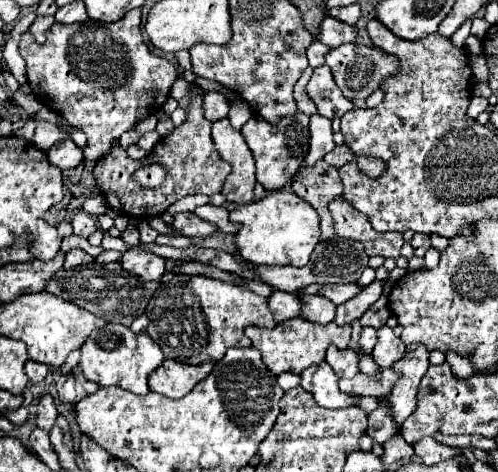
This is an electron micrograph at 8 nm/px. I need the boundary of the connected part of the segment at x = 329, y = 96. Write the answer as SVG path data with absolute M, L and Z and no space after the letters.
M325 64L313 72L307 84L307 94L317 104L319 114L325 118L341 118L353 108L353 102L341 94L333 80L333 74L329 72L329 66Z

